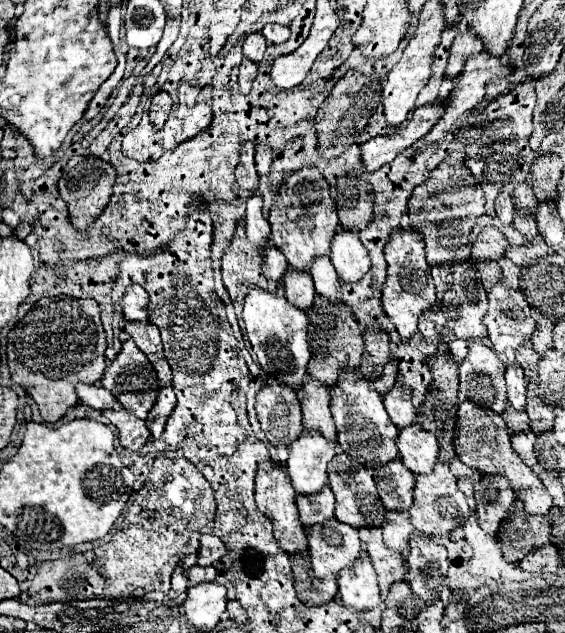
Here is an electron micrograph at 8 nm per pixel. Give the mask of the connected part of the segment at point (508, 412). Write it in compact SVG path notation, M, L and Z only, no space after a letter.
M510 402L506 404L506 408L504 408L502 416L504 416L504 422L508 424L508 428L510 428L512 432L528 430L528 414L526 414L526 412L522 412L522 410L514 410Z

